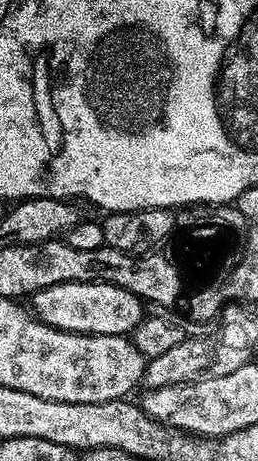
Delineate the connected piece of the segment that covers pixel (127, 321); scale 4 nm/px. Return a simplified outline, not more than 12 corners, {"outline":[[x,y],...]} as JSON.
{"outline":[[105,281],[31,294],[36,320],[67,333],[122,337],[145,302]]}

